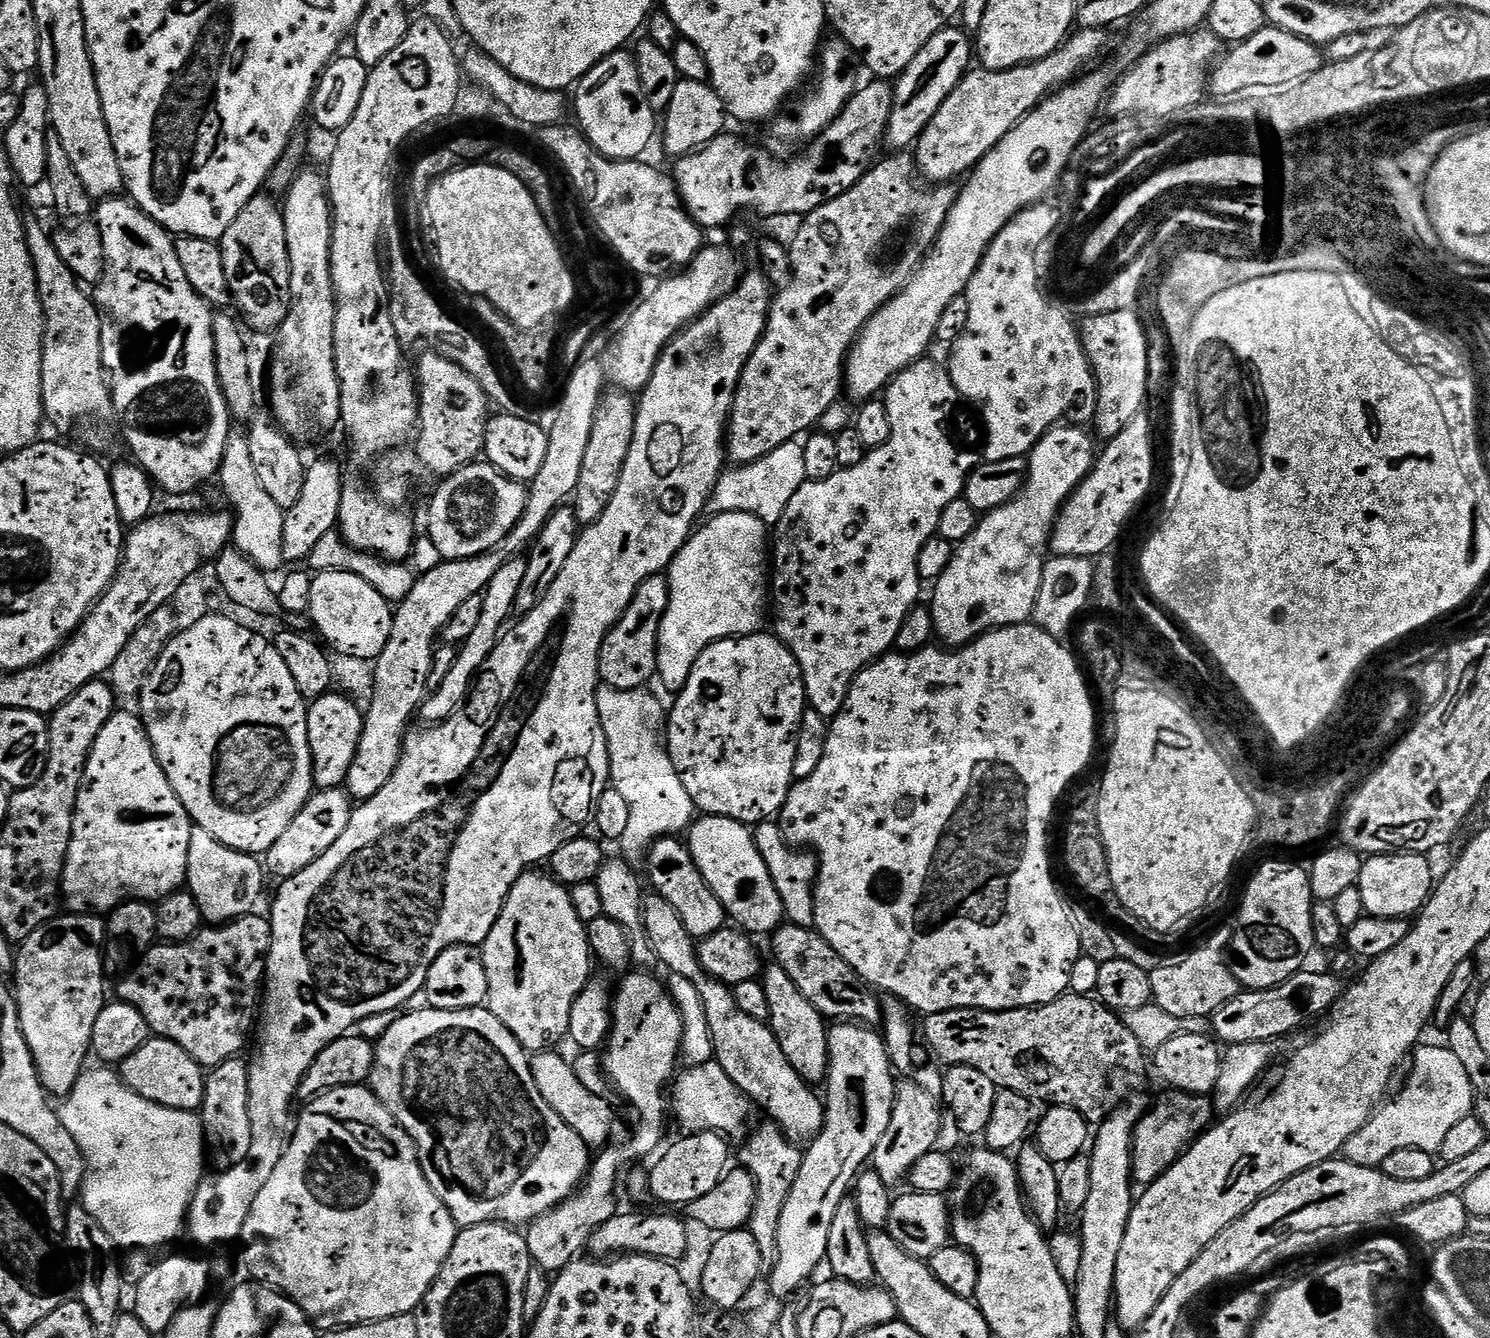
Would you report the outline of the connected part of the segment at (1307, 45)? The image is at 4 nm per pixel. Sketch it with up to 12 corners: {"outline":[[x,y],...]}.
{"outline":[[1271,26],[1210,73],[1217,97],[1283,90],[1326,63],[1317,45]]}

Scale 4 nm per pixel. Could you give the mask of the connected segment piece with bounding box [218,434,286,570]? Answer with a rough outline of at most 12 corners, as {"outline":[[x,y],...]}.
{"outline":[[229,435],[219,480],[231,543],[262,569],[283,565],[285,509],[262,490],[247,435]]}

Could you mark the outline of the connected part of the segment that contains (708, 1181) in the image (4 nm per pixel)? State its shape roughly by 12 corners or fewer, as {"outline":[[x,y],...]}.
{"outline":[[685,1135],[650,1168],[651,1199],[692,1204],[730,1171],[729,1142]]}

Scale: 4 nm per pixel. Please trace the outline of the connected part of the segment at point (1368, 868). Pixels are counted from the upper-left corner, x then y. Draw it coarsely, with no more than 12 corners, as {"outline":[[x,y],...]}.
{"outline":[[1424,854],[1369,856],[1364,911],[1412,918],[1434,887]]}

